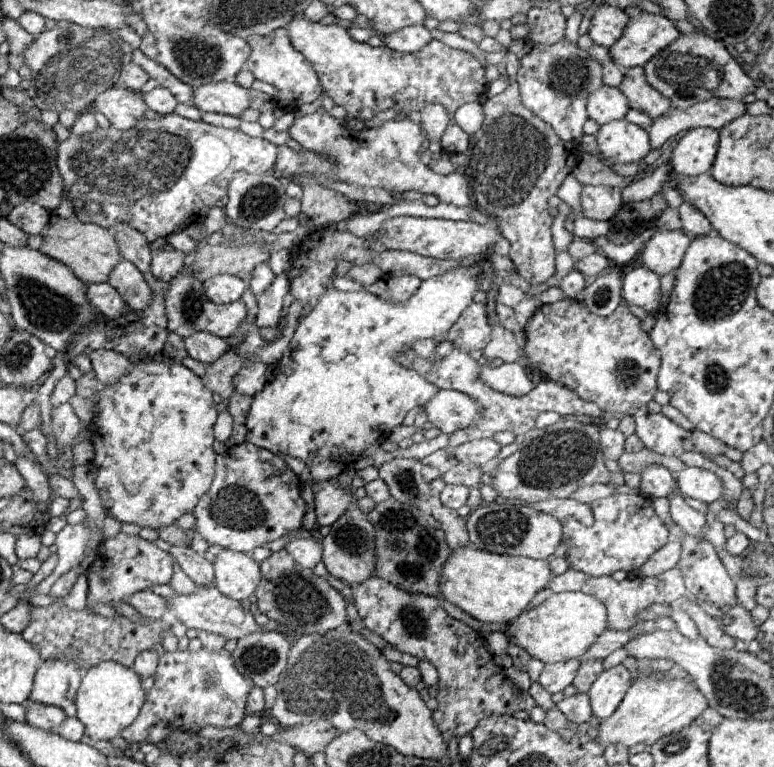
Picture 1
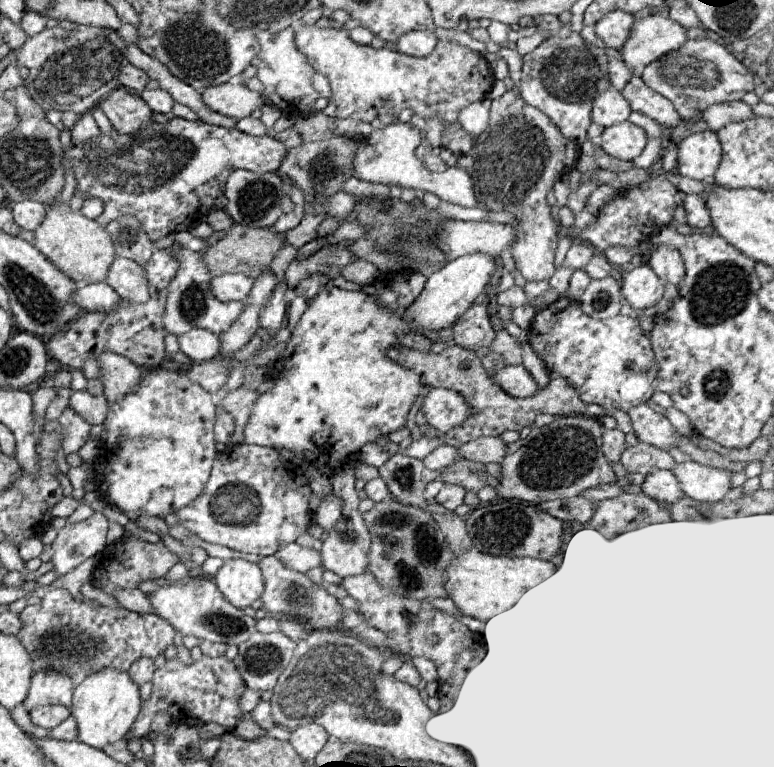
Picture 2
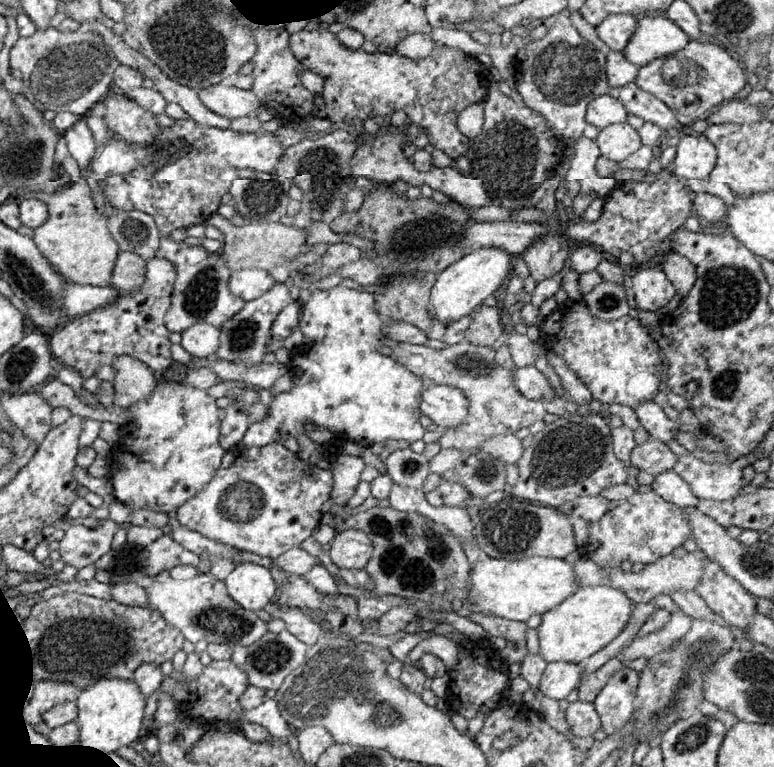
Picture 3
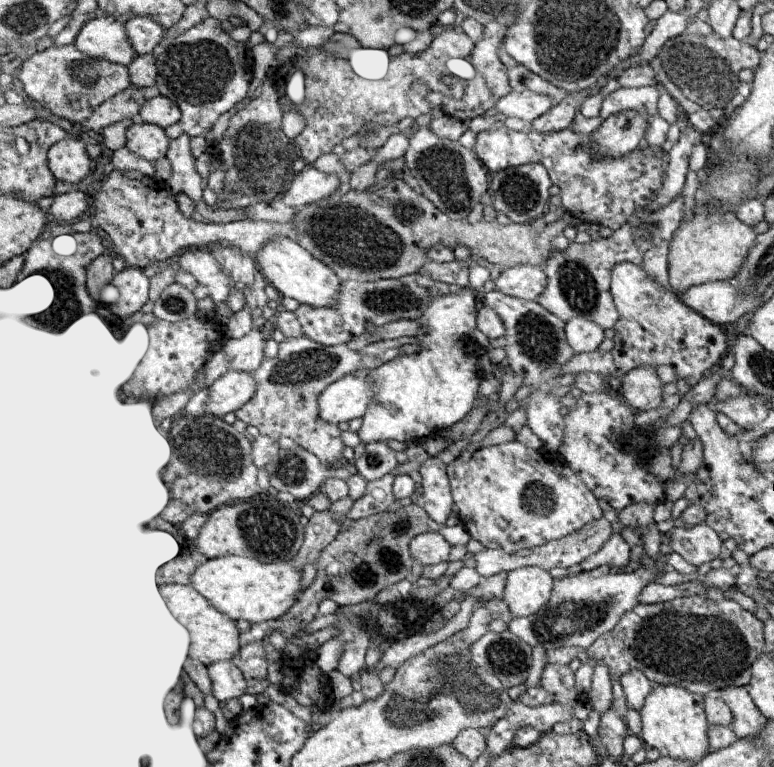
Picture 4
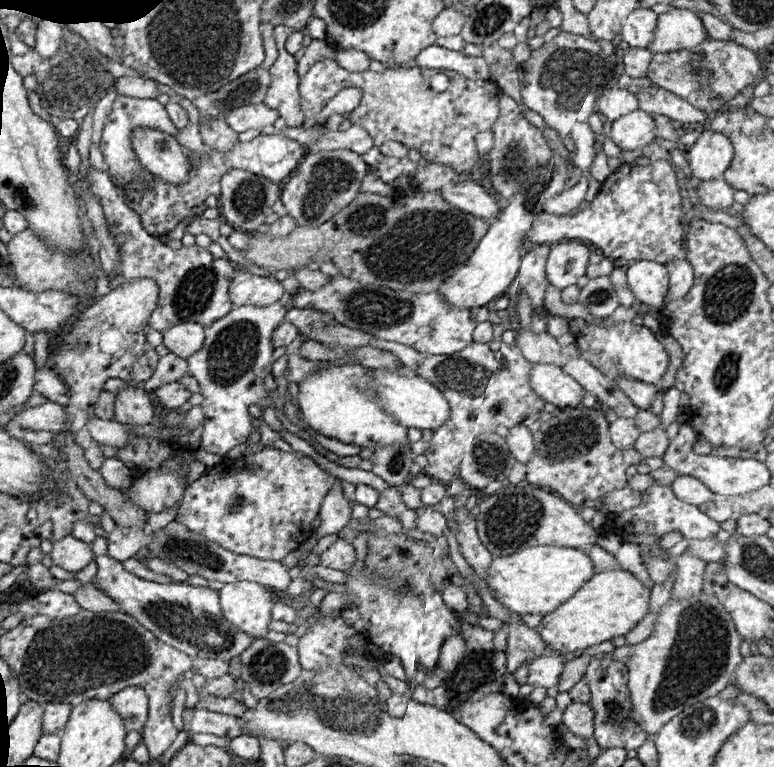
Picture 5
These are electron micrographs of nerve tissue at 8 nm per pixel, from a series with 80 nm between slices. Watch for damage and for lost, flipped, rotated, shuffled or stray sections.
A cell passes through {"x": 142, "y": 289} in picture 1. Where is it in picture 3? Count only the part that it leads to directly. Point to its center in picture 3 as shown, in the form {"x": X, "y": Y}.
{"x": 131, "y": 271}

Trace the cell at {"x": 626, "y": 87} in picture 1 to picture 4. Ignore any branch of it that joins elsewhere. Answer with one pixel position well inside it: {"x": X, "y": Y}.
{"x": 126, "y": 105}

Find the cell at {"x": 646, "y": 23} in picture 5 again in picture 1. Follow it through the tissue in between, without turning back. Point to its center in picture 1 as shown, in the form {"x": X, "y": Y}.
{"x": 609, "y": 25}

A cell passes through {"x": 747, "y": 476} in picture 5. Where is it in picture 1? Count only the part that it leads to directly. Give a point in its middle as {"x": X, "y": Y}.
{"x": 701, "y": 485}

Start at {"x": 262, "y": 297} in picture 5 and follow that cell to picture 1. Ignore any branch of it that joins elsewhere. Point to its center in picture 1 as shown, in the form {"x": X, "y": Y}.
{"x": 221, "y": 290}

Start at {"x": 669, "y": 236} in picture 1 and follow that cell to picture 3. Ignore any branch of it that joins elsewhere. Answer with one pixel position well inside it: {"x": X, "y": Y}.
{"x": 678, "y": 269}

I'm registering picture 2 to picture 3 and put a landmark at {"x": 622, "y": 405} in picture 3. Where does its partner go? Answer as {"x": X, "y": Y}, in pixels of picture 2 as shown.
{"x": 614, "y": 405}

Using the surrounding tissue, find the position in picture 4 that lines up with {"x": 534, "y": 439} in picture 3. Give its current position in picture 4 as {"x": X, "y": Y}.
{"x": 247, "y": 439}

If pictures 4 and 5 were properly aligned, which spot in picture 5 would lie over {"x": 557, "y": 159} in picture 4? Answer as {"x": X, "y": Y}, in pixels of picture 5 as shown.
{"x": 213, "y": 169}

